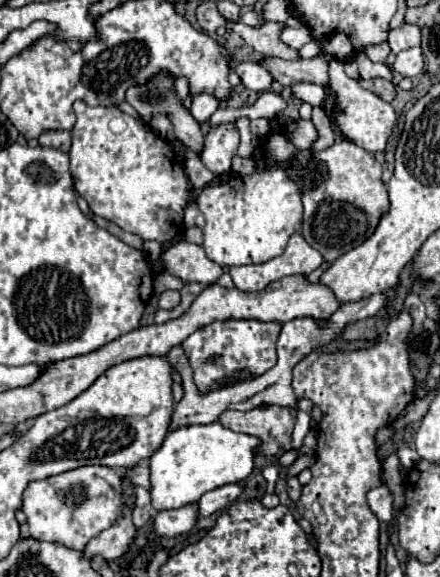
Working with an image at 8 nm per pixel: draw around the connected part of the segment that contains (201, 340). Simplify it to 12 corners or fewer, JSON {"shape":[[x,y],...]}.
{"shape":[[215,321],[183,351],[201,393],[277,363],[279,323]]}

